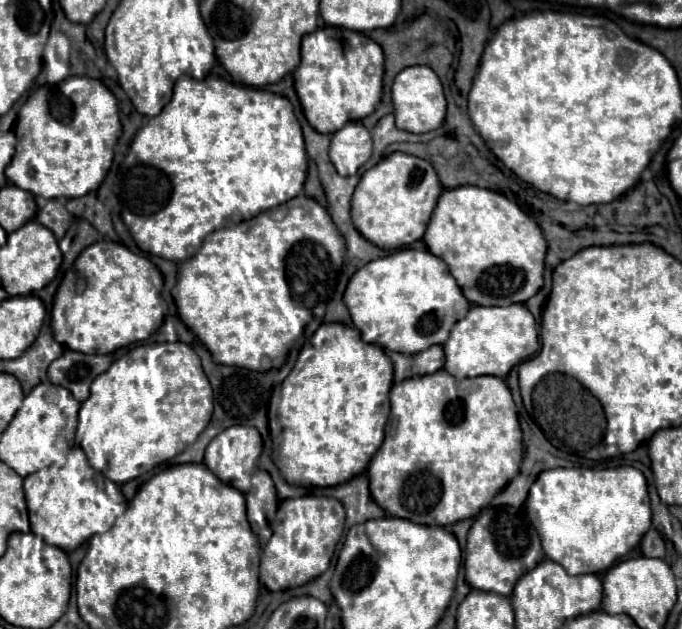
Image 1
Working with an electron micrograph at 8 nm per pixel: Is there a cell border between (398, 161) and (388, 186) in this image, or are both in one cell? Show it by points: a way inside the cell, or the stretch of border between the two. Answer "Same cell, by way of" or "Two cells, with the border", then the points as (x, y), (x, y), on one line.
Same cell, by way of (402, 172), (388, 183)

